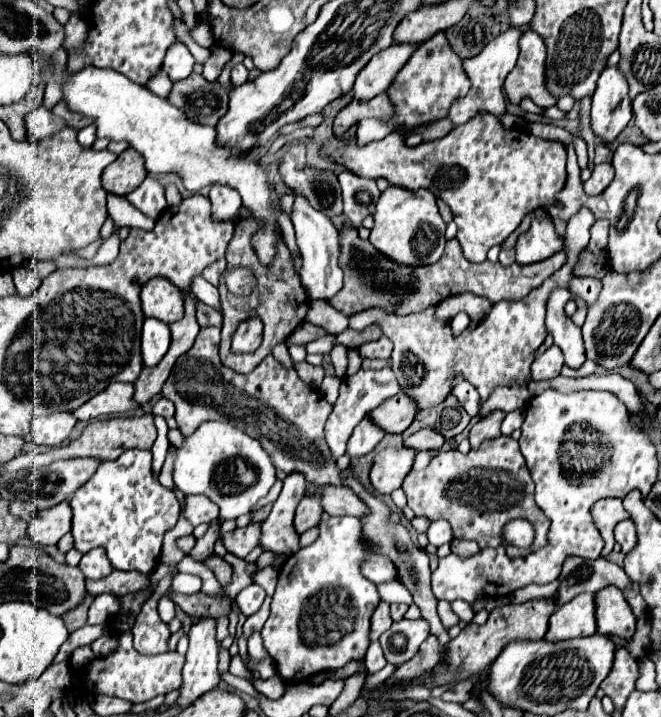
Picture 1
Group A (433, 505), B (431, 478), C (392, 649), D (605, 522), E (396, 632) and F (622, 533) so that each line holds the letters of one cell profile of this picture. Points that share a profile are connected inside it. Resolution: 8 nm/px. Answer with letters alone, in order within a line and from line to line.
A B
C E
D
F

